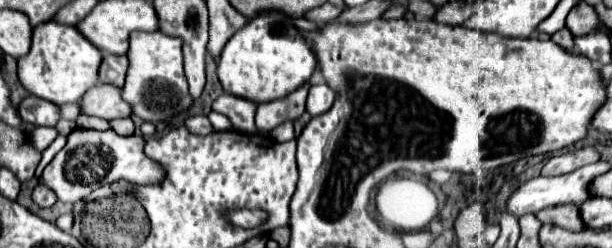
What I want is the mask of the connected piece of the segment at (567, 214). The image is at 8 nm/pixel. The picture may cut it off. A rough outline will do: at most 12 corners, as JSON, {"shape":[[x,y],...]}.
{"shape":[[576,205],[540,211],[540,221],[568,231],[586,229]]}

